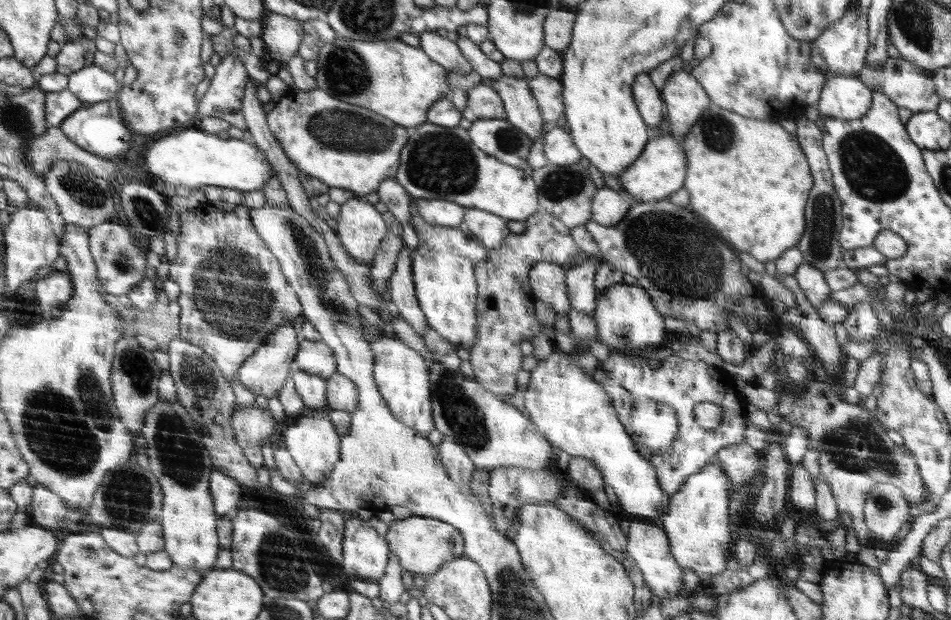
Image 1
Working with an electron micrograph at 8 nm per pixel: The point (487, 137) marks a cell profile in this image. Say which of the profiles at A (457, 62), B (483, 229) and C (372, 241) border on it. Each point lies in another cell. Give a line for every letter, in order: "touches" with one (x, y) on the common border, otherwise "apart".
A: apart
B: apart
C: apart

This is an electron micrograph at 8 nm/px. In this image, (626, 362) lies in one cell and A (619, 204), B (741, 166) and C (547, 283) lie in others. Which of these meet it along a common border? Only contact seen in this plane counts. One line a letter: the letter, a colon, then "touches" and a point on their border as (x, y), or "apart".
A: apart
B: apart
C: apart

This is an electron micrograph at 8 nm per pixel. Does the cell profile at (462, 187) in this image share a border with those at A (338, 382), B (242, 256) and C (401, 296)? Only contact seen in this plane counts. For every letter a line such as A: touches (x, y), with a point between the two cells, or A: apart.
A: apart
B: apart
C: apart

